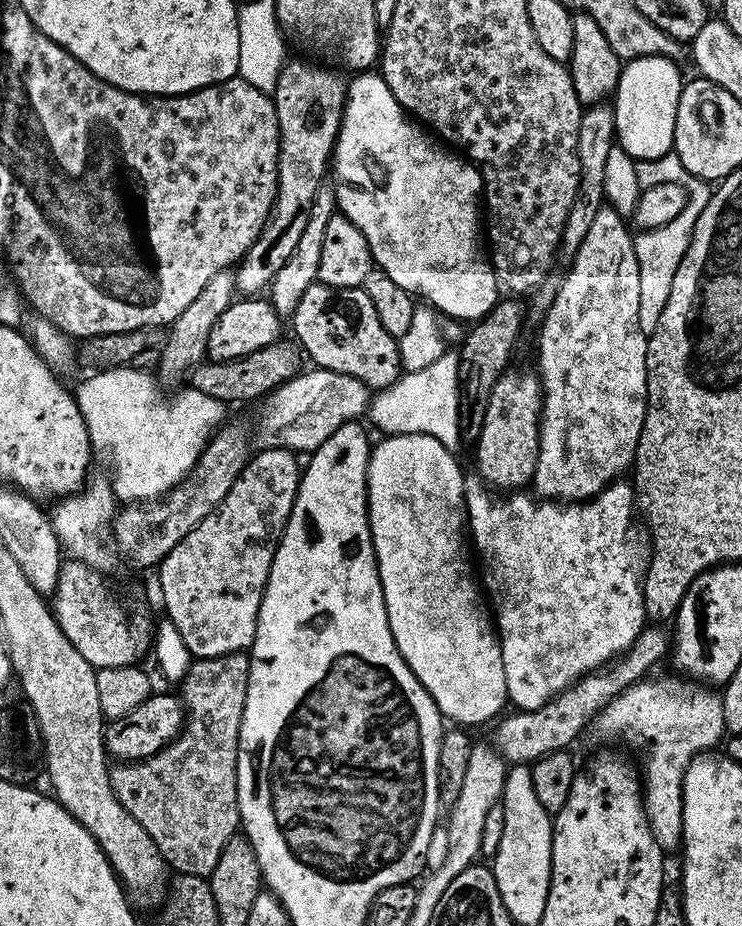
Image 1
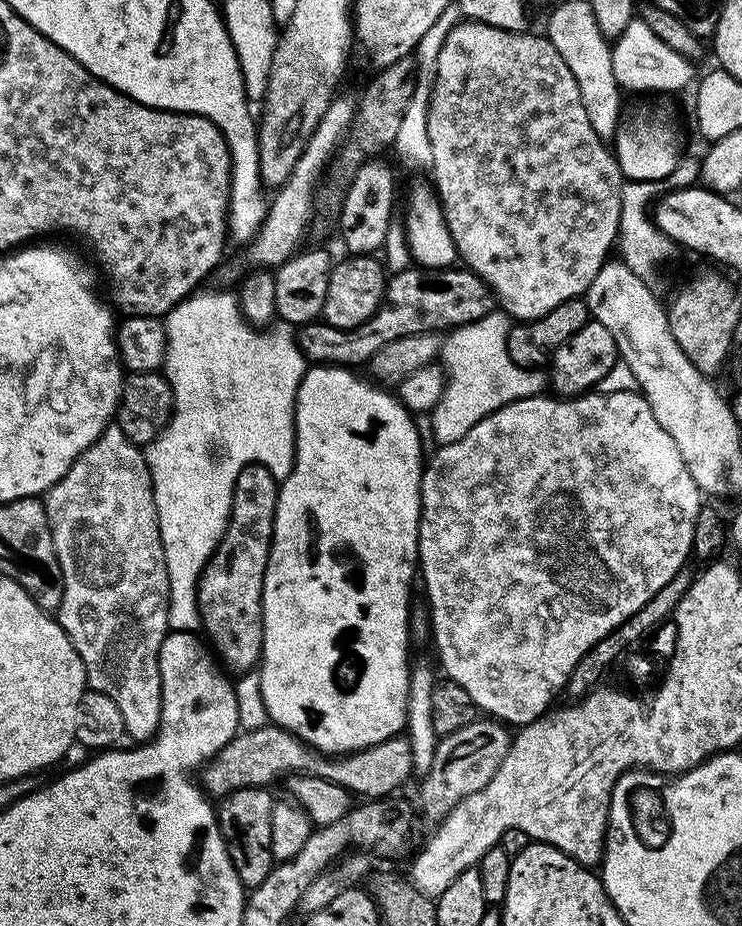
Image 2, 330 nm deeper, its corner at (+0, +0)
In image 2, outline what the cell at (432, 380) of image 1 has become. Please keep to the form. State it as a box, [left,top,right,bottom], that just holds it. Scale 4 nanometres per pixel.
[430,310,546,445]

